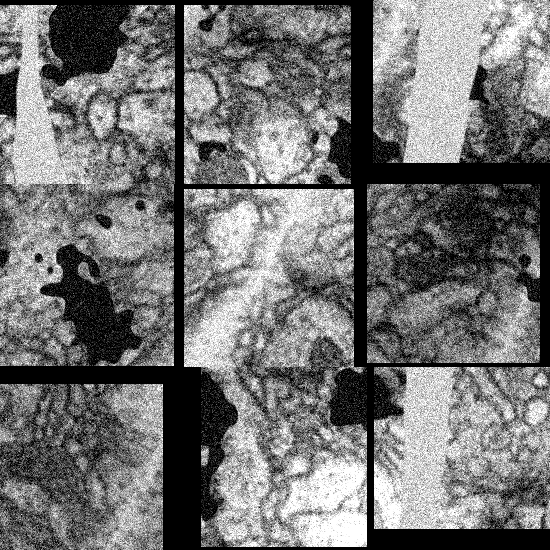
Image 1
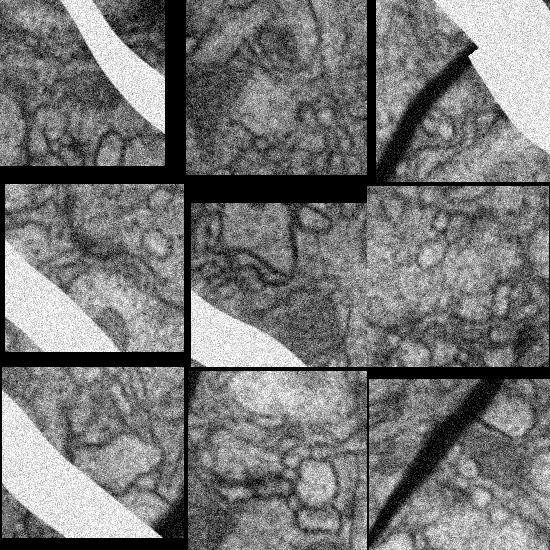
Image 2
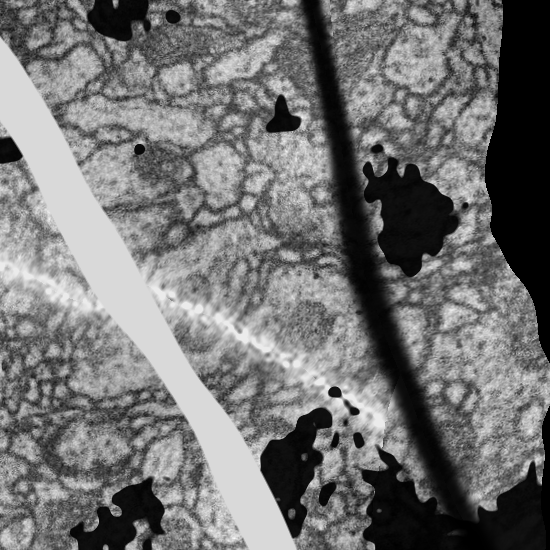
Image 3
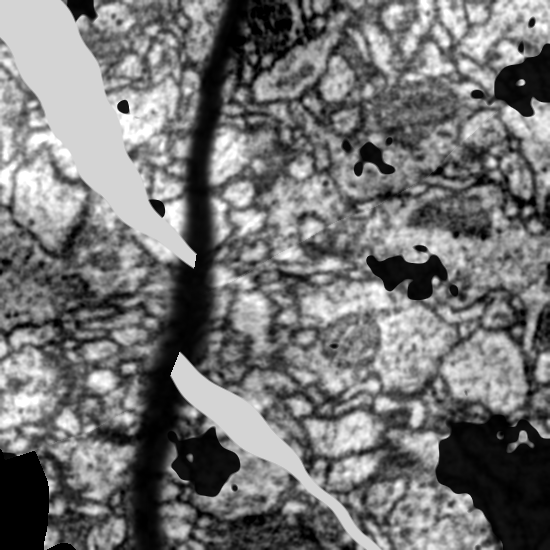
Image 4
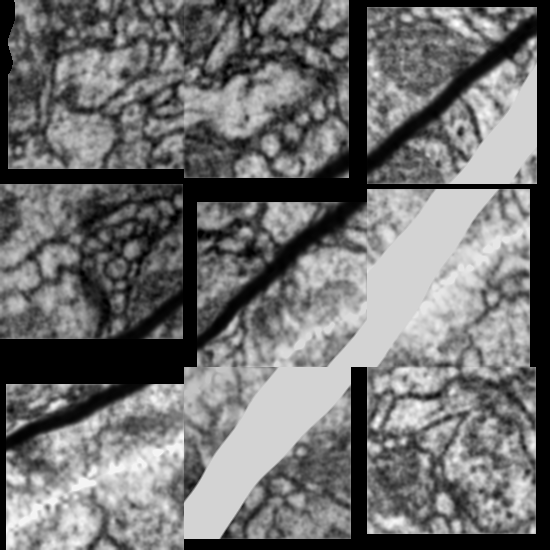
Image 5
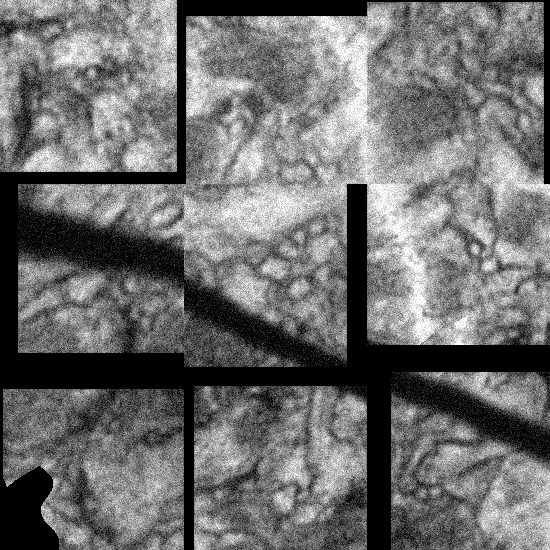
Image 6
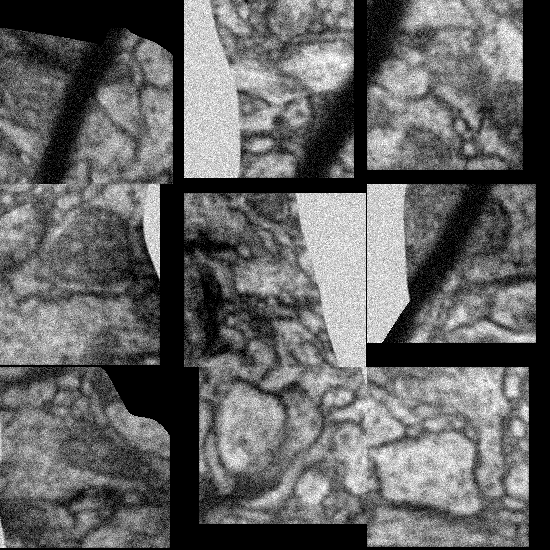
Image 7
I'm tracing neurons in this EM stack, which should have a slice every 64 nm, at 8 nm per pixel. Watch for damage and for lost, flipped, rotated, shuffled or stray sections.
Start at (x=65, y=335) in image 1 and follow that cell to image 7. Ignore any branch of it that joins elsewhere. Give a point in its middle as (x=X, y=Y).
(x=72, y=200)

